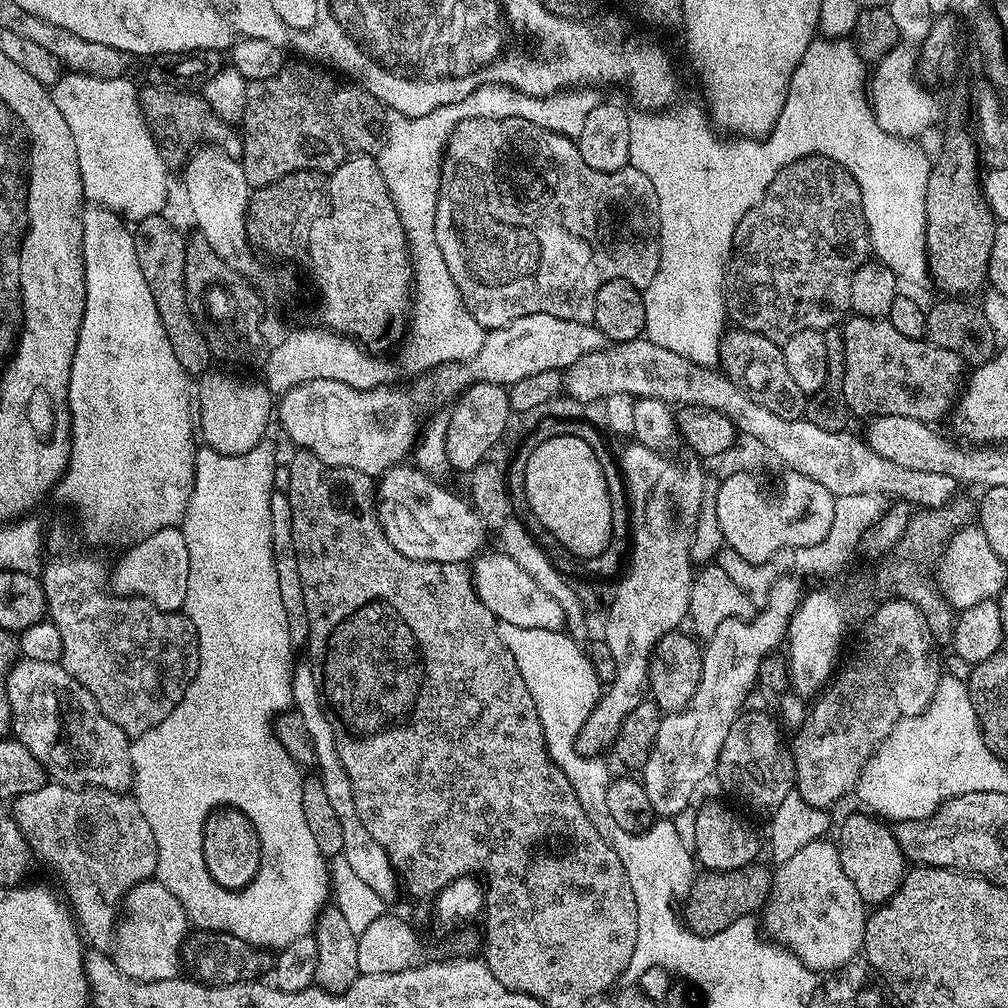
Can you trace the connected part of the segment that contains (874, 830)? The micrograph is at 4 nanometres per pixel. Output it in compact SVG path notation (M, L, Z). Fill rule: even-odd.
M859 810L840 824L838 847L842 870L850 874L865 905L879 906L887 902L904 880L906 859L895 840L893 829L880 816Z

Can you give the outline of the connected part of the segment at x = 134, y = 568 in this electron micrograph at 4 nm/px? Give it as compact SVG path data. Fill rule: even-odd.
M179 527L163 528L154 534L135 541L132 548L120 561L110 568L110 588L118 596L141 596L154 606L158 606L163 612L181 611L186 602L186 578L190 578L190 553L186 551L186 538Z

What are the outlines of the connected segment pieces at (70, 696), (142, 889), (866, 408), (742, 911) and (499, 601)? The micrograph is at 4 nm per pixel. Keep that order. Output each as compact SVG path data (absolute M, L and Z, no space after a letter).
M23 658L17 659L12 667L8 670L8 676L3 680L6 686L6 694L10 702L10 710L12 711L12 726L10 729L11 735L15 739L22 742L22 746L26 746L26 750L30 750L30 754L34 754L34 758L38 758L38 762L44 767L44 771L55 783L64 784L67 788L105 788L111 792L127 793L132 787L132 763L130 762L130 750L128 745L130 737L118 726L114 726L114 722L110 722L110 718L106 718L106 714L102 714L102 710L98 706L98 702L94 702L94 698L86 689L81 686L72 675L64 669L64 665L57 662L34 662Z
M155 878L142 880L125 896L122 915L116 926L114 959L118 970L122 970L122 974L130 974L130 978L140 982L173 980L175 976L181 975L182 949L189 935L190 921L182 902L174 894L170 894L170 890L166 890L166 886L162 886L159 880Z
M849 315L843 321L844 377L840 391L849 413L863 418L909 416L937 422L953 409L966 380L964 359L931 340L906 338L889 320Z
M753 862L739 868L739 871L713 872L701 875L692 885L692 889L686 893L686 899L682 904L682 916L693 932L701 934L723 934L732 925L737 924L744 916L759 913L768 903L768 895L772 893L773 873L761 862Z
M484 550L471 561L470 571L472 573L472 584L476 587L478 598L490 614L494 614L497 621L510 626L522 626L530 630L554 630L555 632L565 631L566 621L562 606L514 562L503 550L488 552Z

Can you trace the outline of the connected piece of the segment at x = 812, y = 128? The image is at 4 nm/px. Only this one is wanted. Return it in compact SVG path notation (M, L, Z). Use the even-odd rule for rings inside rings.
M816 38L813 39L812 45L804 51L804 56L797 63L796 69L794 70L794 74L789 76L788 78L788 93L786 94L786 106L782 106L780 108L780 113L778 114L778 122L772 126L772 131L767 133L763 138L732 138L732 141L728 140L719 140L716 135L718 135L717 129L713 127L710 123L709 117L706 115L705 109L703 107L700 108L696 104L684 104L681 108L676 108L677 106L669 107L667 110L636 110L631 113L628 117L628 121L630 122L630 154L628 155L628 162L631 167L637 168L638 170L642 170L642 174L646 174L646 178L650 178L650 182L654 182L654 194L658 194L658 210L660 211L660 265L658 266L658 270L654 274L654 278L650 282L650 286L646 289L643 289L644 294L644 309L646 310L646 322L644 323L644 330L647 336L647 339L653 340L655 344L658 346L662 346L666 350L674 350L675 352L680 352L684 356L691 356L693 358L698 358L698 362L702 366L706 366L707 368L716 368L719 365L719 344L720 339L723 337L726 331L726 313L724 310L724 270L728 263L728 257L732 255L732 239L734 238L734 234L736 233L736 227L738 226L738 222L742 222L742 218L755 206L759 200L766 194L766 190L770 186L770 182L774 182L774 178L784 169L786 166L790 166L794 162L798 162L802 158L806 158L807 156L829 156L831 160L834 162L838 162L844 166L844 169L848 171L850 175L852 175L855 180L858 182L858 186L860 187L860 193L862 194L862 210L866 214L866 222L868 223L868 233L870 234L870 242L872 243L872 252L874 253L875 259L879 261L879 263L884 264L890 270L894 270L894 274L896 275L897 281L904 282L904 280L909 280L910 283L916 284L919 280L928 280L930 273L928 270L928 251L926 250L926 186L928 185L928 179L930 178L930 174L932 173L933 161L928 160L928 156L923 152L922 149L919 148L917 141L912 138L905 138L902 136L891 136L890 134L886 134L886 130L882 130L882 126L878 126L878 122L874 118L874 114L872 113L872 106L870 103L870 68L869 65L864 61L863 58L858 54L858 50L856 49L855 43L851 39L827 39L827 38Z

